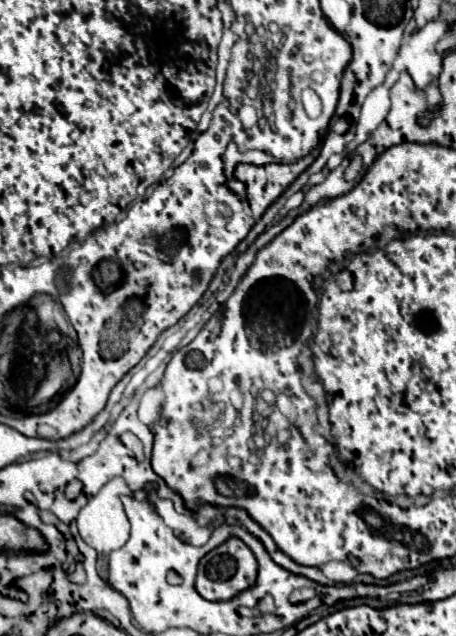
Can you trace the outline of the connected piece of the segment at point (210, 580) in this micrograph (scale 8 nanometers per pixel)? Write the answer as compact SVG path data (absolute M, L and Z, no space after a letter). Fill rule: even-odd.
M230 536L224 544L210 550L198 564L198 576L196 576L196 590L206 600L218 602L218 600L230 600L242 590L250 588L256 582L258 574L258 562L252 554L252 550L236 536Z

